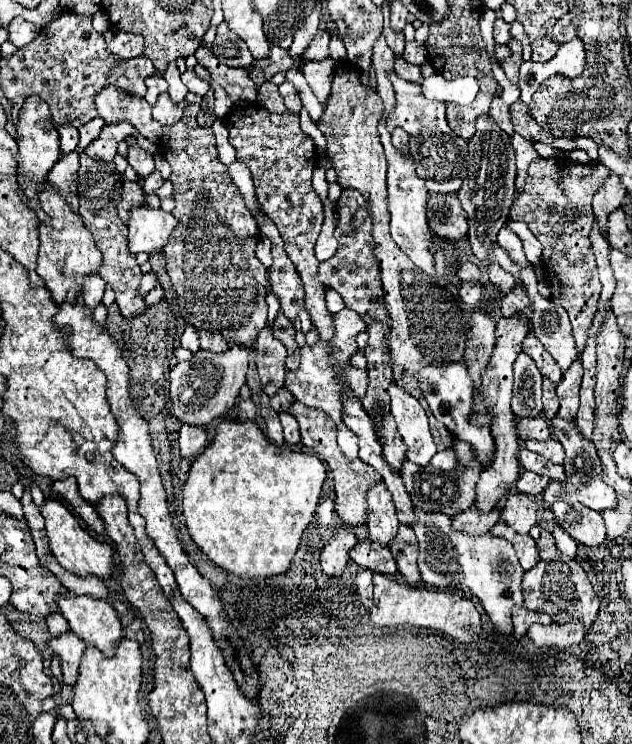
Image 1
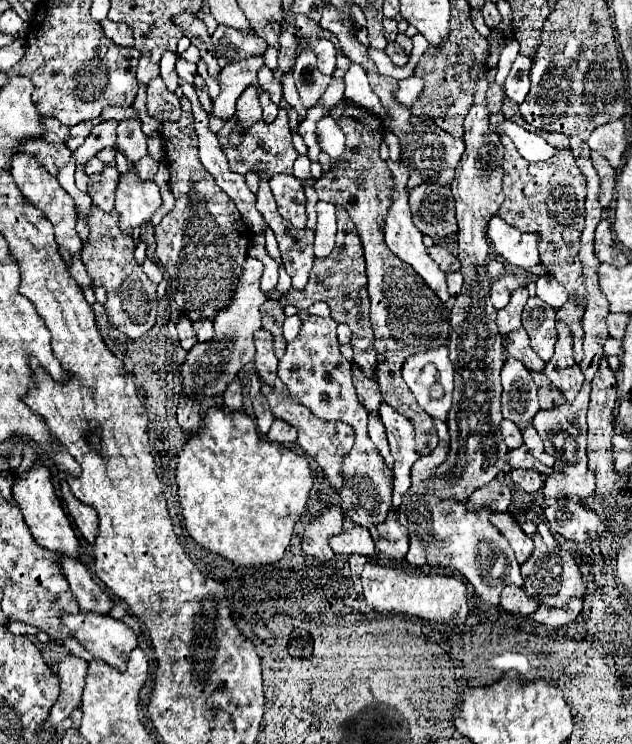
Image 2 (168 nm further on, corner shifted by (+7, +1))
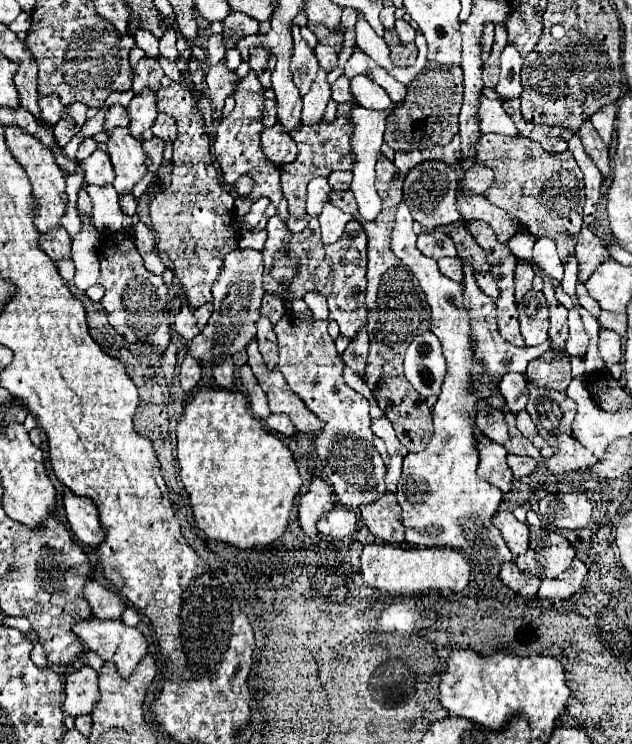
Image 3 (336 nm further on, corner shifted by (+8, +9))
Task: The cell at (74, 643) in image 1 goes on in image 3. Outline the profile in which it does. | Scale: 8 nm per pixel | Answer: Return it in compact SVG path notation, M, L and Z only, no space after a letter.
M83 666L67 676L63 710L69 716L77 718L83 714L91 714L97 700L99 700L99 684L97 672L93 672L93 668Z

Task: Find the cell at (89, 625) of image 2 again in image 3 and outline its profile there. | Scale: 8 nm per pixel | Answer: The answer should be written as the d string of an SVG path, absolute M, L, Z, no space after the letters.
M91 616L89 620L81 620L77 622L77 626L73 626L73 632L81 638L81 642L87 646L87 650L95 652L97 656L101 656L105 662L113 662L121 674L121 678L129 680L135 666L139 664L139 660L149 652L147 650L147 642L145 636L141 634L139 628L131 628L127 624L123 624L121 620L97 620L95 616Z

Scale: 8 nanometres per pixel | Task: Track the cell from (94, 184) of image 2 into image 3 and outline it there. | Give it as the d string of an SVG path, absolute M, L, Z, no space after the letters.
M95 150L89 158L81 160L79 164L85 172L87 184L111 184L115 180L111 158L105 150Z

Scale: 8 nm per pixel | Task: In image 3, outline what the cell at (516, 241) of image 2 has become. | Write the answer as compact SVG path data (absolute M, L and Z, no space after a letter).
M527 230L517 232L517 236L513 236L513 240L507 242L509 250L517 256L517 258L529 258L533 252L533 244L535 244L535 236L529 234Z

